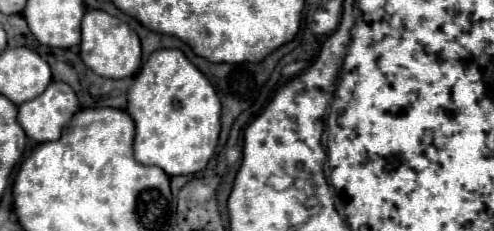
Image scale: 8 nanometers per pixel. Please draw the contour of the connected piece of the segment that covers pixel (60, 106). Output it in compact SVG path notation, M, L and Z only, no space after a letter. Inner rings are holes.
M52 81L46 91L18 109L18 123L24 133L38 141L56 141L62 127L78 111L78 97L68 83Z

